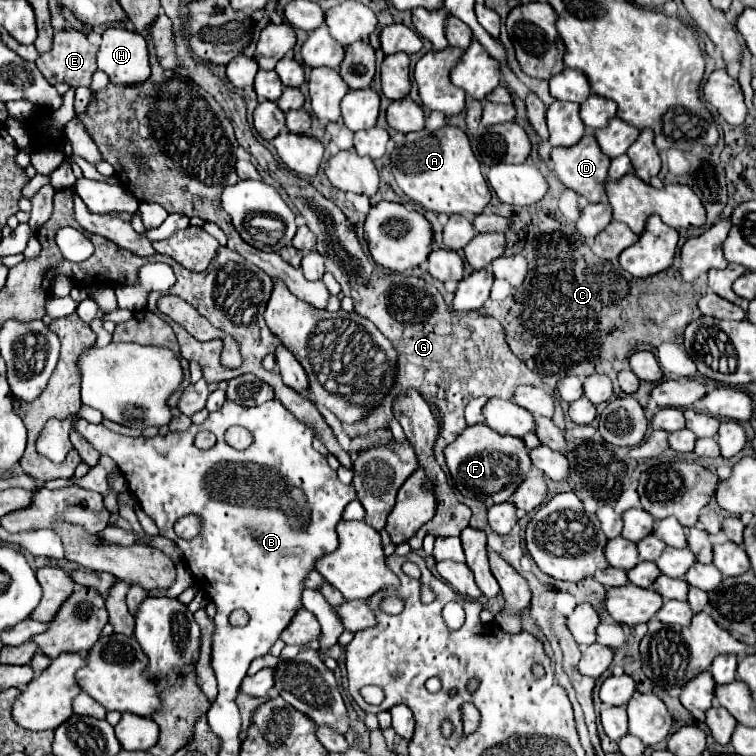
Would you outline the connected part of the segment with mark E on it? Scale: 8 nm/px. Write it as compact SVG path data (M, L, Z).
M59 30L59 32L55 32L53 50L41 54L35 64L51 84L65 82L65 84L71 84L71 86L89 86L91 76L97 70L95 54L97 54L97 46L93 42L89 42L87 34L81 36L77 30Z

